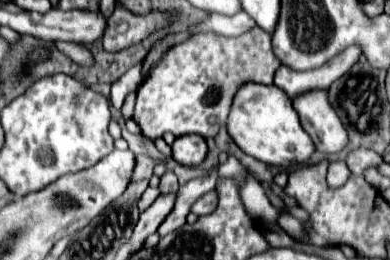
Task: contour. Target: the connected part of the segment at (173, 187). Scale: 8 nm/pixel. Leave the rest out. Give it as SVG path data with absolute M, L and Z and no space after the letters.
M167 171L163 177L161 177L161 183L159 183L159 191L161 195L169 195L169 193L175 193L179 189L179 183L177 183L177 177Z

